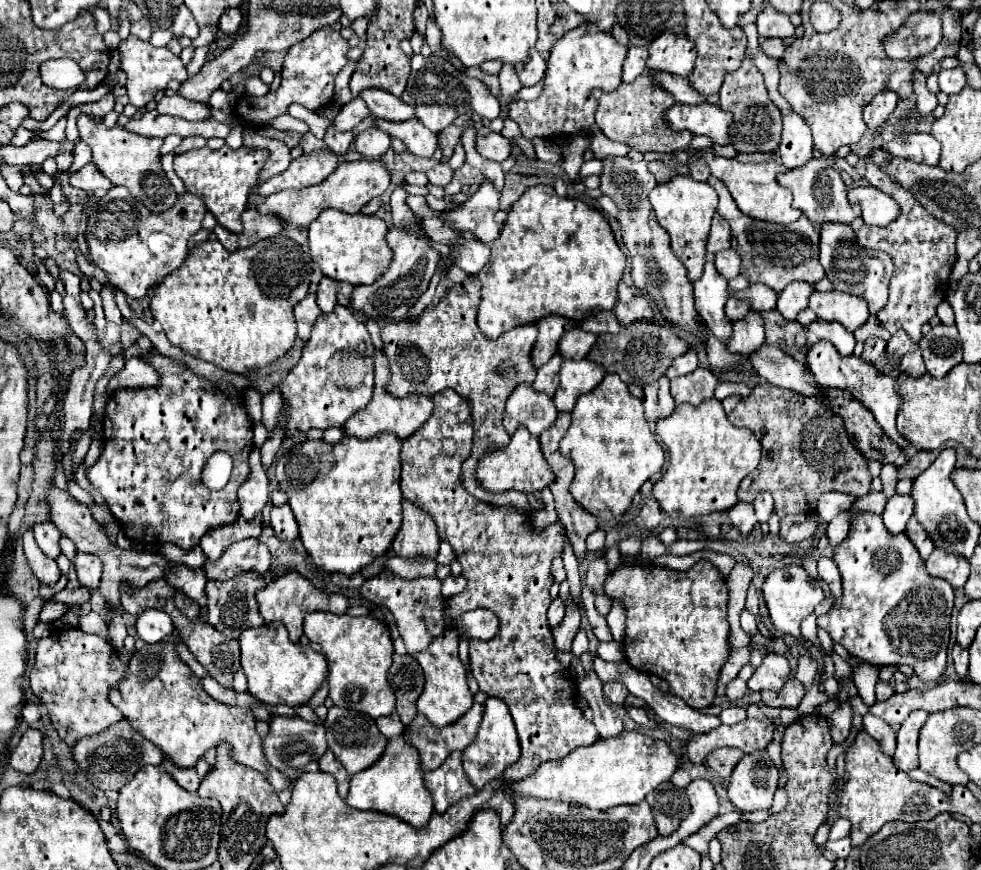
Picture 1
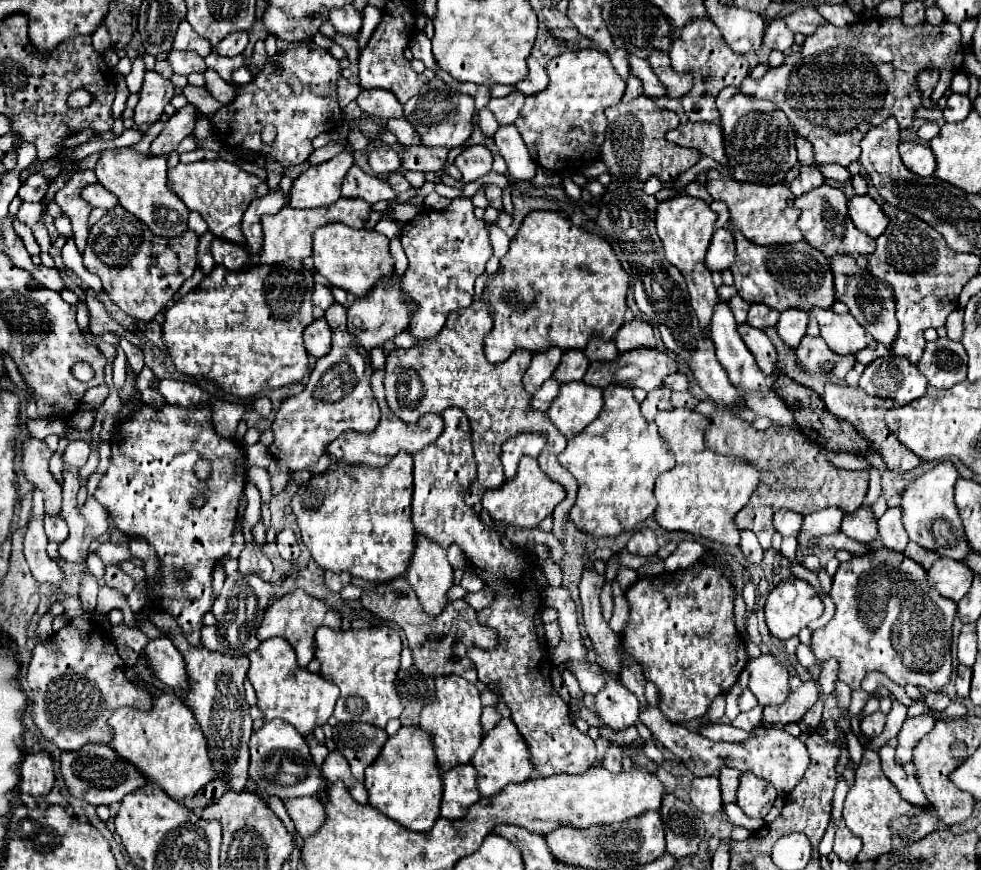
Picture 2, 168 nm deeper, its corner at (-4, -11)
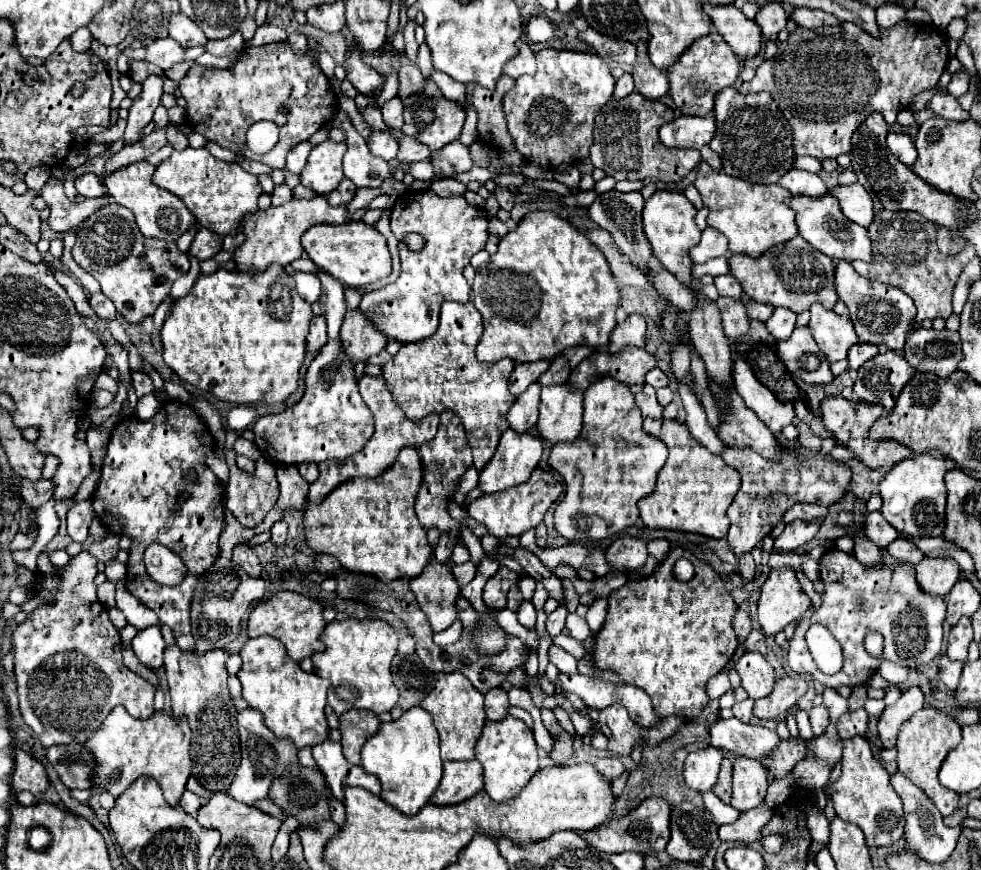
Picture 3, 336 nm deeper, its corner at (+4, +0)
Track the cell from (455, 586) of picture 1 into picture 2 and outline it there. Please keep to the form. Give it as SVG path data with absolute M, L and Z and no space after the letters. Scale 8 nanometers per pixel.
M482 589L482 591L478 591L478 593L468 593L466 597L464 597L464 601L468 603L468 605L472 605L472 609L476 609L476 611L480 611L480 609L484 609L490 601L492 601L492 591L490 589Z

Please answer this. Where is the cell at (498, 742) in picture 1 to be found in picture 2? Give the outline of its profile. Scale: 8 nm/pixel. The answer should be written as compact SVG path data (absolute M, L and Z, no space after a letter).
M500 719L500 723L488 731L478 747L478 751L472 757L472 765L478 771L478 791L482 797L492 797L496 793L500 793L508 783L522 783L526 779L532 777L532 761L528 755L528 747L522 739L522 735L518 733L516 725L512 723L512 719Z

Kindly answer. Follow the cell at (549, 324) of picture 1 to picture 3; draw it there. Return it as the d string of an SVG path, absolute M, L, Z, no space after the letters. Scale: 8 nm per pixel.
M540 360L536 364L516 364L514 372L510 376L510 392L514 396L520 396L532 382L536 382L540 378L540 374L544 374L548 370L550 362L548 360Z

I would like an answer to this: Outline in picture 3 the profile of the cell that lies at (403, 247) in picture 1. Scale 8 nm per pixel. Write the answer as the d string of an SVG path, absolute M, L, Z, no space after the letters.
M360 310L346 312L344 324L340 328L340 340L354 366L382 352L388 342L388 338L374 324L370 324Z

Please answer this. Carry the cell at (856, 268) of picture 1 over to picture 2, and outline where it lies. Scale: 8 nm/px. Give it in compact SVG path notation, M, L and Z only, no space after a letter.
M836 255L830 263L832 275L834 275L834 289L836 289L836 299L846 303L854 319L880 343L886 347L892 345L896 331L898 331L898 321L894 317L894 295L892 287L884 285L878 279L872 279L872 275L864 275L864 271L858 267L856 259L852 255Z

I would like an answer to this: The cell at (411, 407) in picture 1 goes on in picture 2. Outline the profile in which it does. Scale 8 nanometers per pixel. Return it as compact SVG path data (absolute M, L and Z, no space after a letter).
M376 369L372 375L372 391L374 397L382 409L382 417L380 423L376 425L376 431L370 431L368 435L360 435L358 431L346 431L344 435L340 435L340 439L334 439L328 449L330 449L330 461L332 463L350 463L350 465L370 465L370 467L382 467L386 465L398 451L406 451L406 453L418 453L420 449L424 449L426 445L434 443L438 439L438 435L442 433L442 417L428 413L424 417L420 417L416 423L404 423L400 421L386 405L384 399L384 369Z

